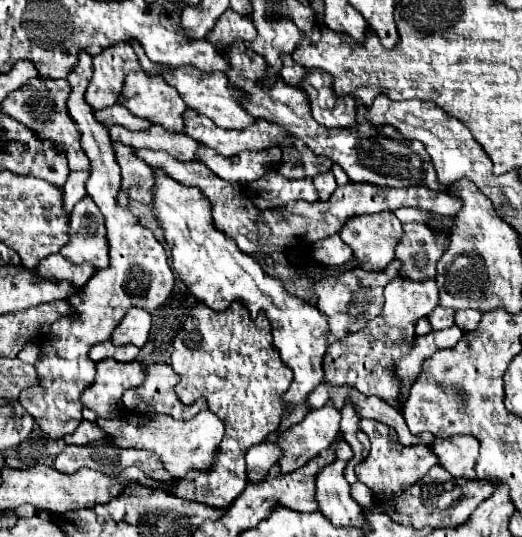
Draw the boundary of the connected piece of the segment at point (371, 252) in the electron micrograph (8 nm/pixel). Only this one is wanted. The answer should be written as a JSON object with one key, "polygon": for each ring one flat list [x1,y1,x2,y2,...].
{"polygon":[[394,212,354,216,354,220,344,224,340,238,352,248,362,270,376,272,394,260,394,248,402,238,402,224]]}

